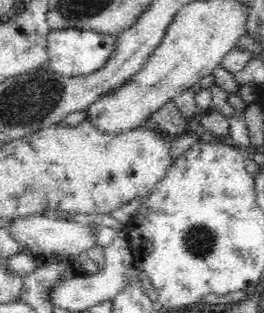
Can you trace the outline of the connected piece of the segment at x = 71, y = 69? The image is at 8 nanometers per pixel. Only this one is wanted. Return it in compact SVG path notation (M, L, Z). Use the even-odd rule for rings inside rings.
M62 28L51 31L47 35L49 70L66 77L94 74L106 65L106 61L114 55L117 35L98 33L92 30Z

